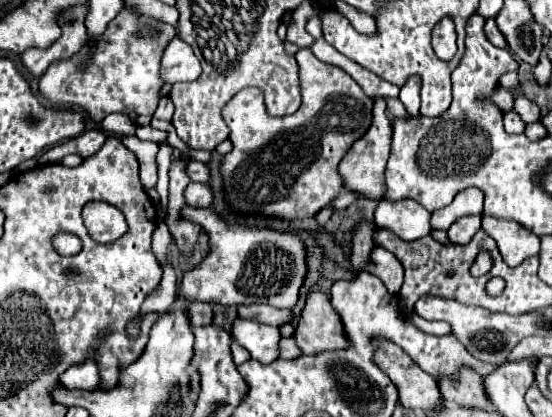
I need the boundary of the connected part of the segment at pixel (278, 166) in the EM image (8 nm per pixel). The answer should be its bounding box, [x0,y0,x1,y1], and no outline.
[221,49,373,221]

